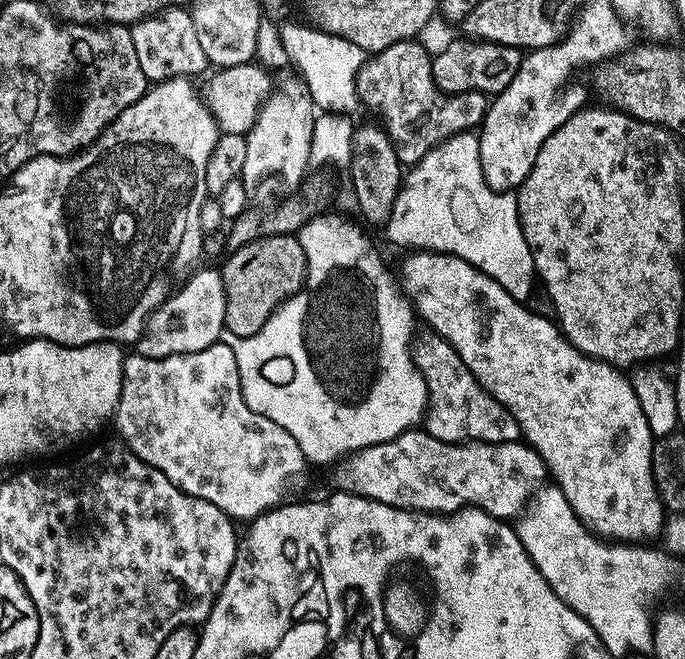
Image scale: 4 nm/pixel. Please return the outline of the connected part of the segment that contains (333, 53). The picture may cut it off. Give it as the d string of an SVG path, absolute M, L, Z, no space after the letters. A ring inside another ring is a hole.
M311 26L303 27L286 28L280 38L287 56L297 66L297 73L306 81L315 107L325 112L355 113L355 108L360 104L356 93L356 76L366 59L365 53L348 39L332 36Z

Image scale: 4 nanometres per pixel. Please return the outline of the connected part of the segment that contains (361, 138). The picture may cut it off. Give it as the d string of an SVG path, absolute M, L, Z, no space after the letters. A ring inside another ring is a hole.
M375 123L355 129L350 141L350 165L352 164L352 192L360 212L372 224L387 225L396 195L402 183L402 165L396 157L392 140L383 127Z

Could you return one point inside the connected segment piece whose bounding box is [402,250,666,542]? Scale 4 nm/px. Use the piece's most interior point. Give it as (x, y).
(580, 415)

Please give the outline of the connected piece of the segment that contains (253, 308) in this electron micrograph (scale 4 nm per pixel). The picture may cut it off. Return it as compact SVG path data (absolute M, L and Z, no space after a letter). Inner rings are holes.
M295 235L260 237L252 242L247 242L240 249L229 251L227 258L228 261L225 262L224 268L219 269L226 290L224 327L236 336L258 334L258 330L262 330L262 326L266 326L266 322L273 316L277 308L304 287L304 279L308 277L306 254Z

